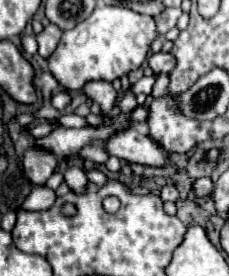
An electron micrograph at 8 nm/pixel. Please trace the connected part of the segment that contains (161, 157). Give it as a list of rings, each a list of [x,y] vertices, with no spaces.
[[[134,126],[116,132],[104,142],[108,156],[116,156],[126,162],[146,164],[146,166],[164,166],[168,164],[168,154],[150,138],[140,134]]]

